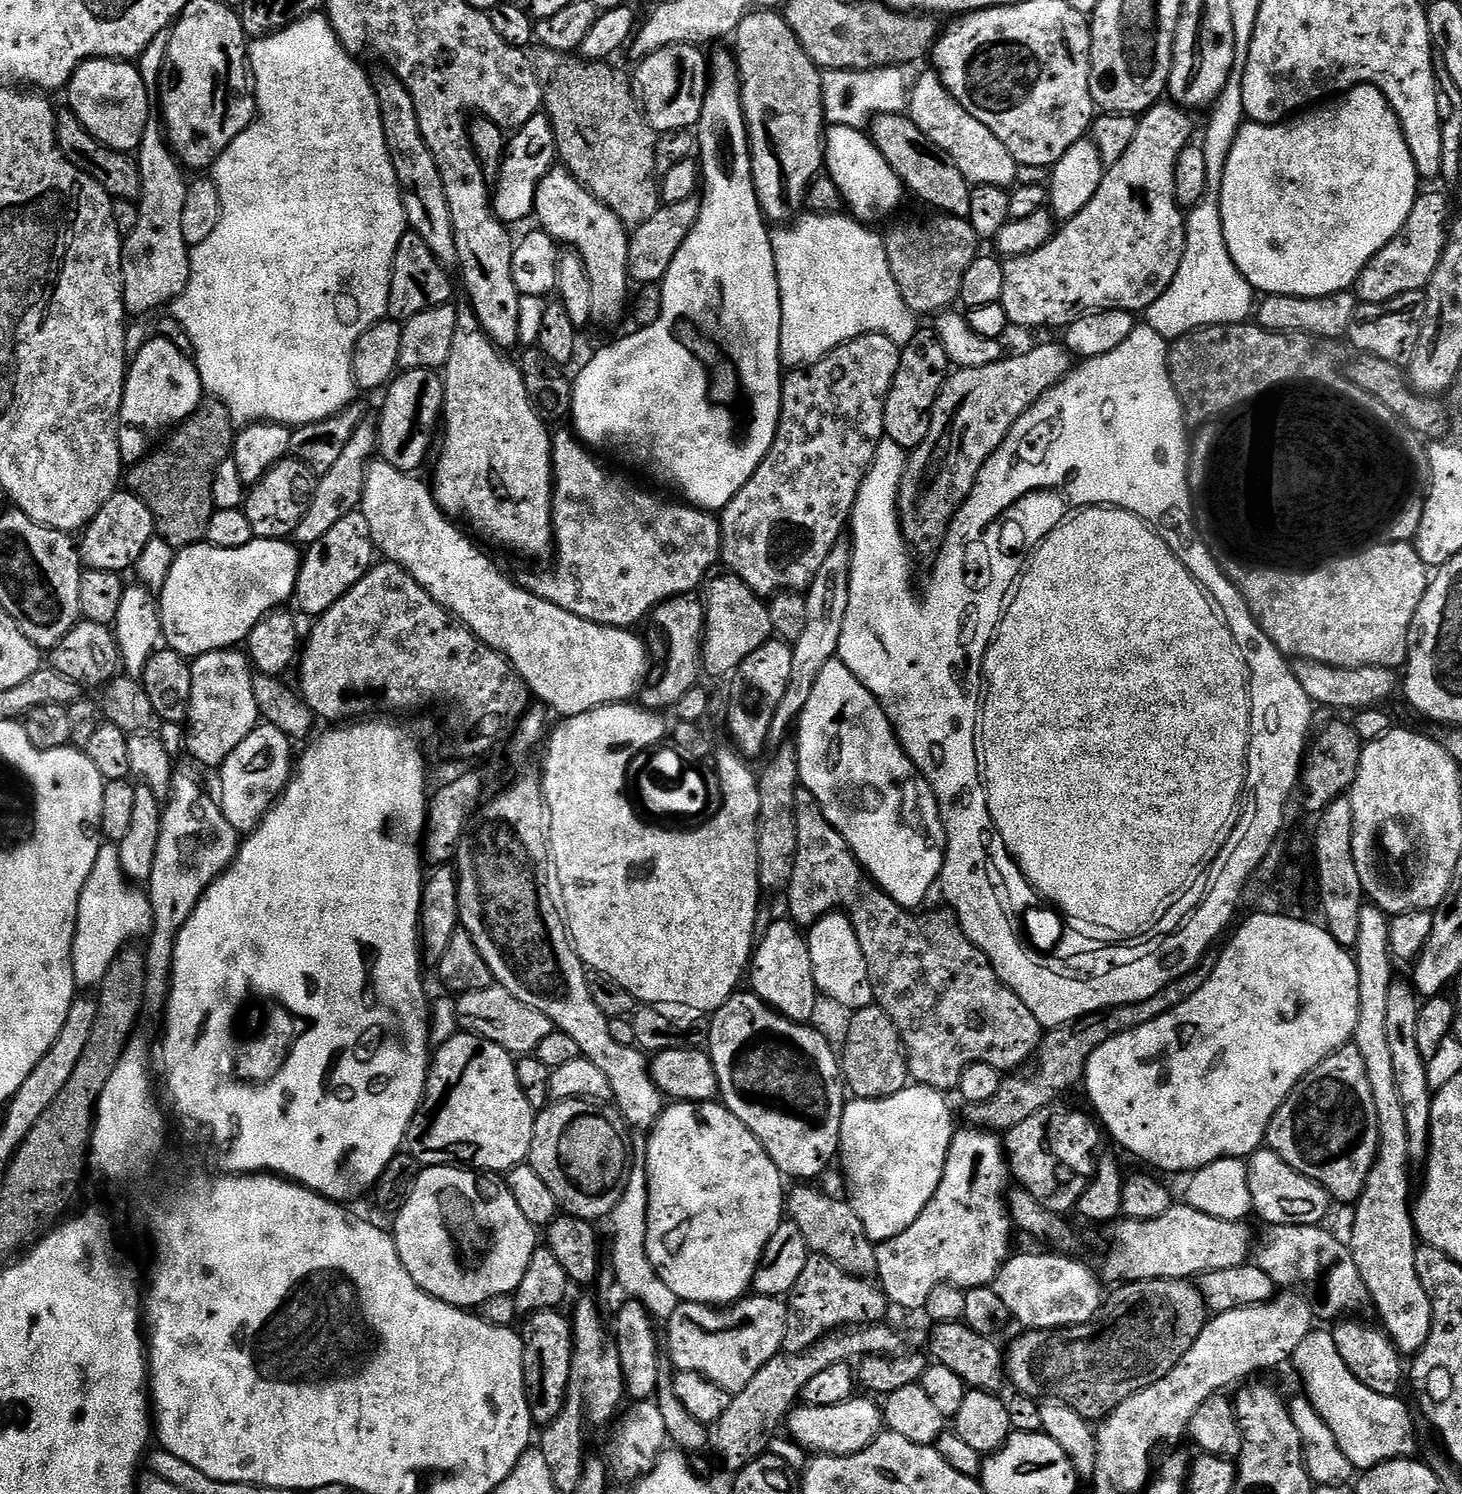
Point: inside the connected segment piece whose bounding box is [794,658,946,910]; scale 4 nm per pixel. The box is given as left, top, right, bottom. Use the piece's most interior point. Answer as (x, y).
(850, 758)

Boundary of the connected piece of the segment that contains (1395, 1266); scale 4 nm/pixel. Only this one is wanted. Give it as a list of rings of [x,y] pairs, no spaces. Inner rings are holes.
[[[1368,902],[1365,903],[1364,908],[1361,909],[1360,913],[1358,914],[1358,942],[1356,943],[1354,949],[1354,959],[1356,961],[1356,969],[1358,970],[1358,1026],[1354,1030],[1354,1034],[1352,1035],[1352,1040],[1355,1043],[1356,1049],[1358,1050],[1358,1054],[1362,1054],[1362,1062],[1366,1062],[1366,1078],[1370,1078],[1370,1090],[1374,1094],[1374,1106],[1376,1107],[1376,1113],[1378,1114],[1378,1134],[1380,1135],[1380,1145],[1378,1146],[1378,1154],[1376,1156],[1376,1161],[1374,1162],[1374,1166],[1370,1170],[1370,1174],[1366,1178],[1366,1186],[1364,1187],[1364,1192],[1360,1195],[1360,1199],[1355,1201],[1354,1209],[1356,1208],[1356,1217],[1352,1220],[1352,1240],[1350,1239],[1350,1247],[1352,1249],[1352,1257],[1354,1258],[1354,1262],[1358,1266],[1358,1274],[1362,1274],[1362,1282],[1366,1282],[1366,1286],[1368,1287],[1368,1295],[1370,1297],[1371,1303],[1374,1305],[1376,1304],[1376,1308],[1380,1311],[1380,1320],[1379,1323],[1382,1325],[1383,1331],[1388,1333],[1388,1337],[1392,1339],[1393,1344],[1395,1344],[1396,1348],[1402,1353],[1405,1357],[1411,1358],[1416,1355],[1416,1353],[1422,1350],[1422,1346],[1427,1342],[1430,1336],[1430,1330],[1432,1329],[1432,1307],[1430,1306],[1430,1298],[1426,1294],[1426,1290],[1422,1286],[1422,1282],[1418,1278],[1418,1270],[1416,1269],[1416,1249],[1418,1247],[1418,1237],[1416,1235],[1416,1225],[1412,1222],[1412,1208],[1410,1207],[1410,1196],[1408,1200],[1408,1168],[1410,1169],[1410,1161],[1408,1159],[1408,1139],[1406,1138],[1406,1134],[1404,1133],[1404,1119],[1402,1118],[1402,1114],[1400,1113],[1400,1099],[1398,1098],[1398,1094],[1396,1093],[1396,1083],[1394,1082],[1394,1078],[1392,1077],[1392,1067],[1390,1066],[1390,1046],[1386,1042],[1386,1001],[1390,999],[1390,986],[1392,985],[1392,981],[1394,979],[1394,973],[1392,973],[1392,964],[1394,965],[1394,957],[1392,955],[1392,951],[1389,950],[1390,946],[1390,930],[1388,929],[1390,923],[1390,916],[1389,913],[1383,912],[1382,909],[1377,908],[1375,904]]]

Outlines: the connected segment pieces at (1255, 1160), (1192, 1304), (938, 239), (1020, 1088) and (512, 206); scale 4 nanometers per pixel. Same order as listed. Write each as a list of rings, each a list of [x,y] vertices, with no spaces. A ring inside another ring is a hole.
[[[1271,1150],[1253,1152],[1247,1157],[1248,1181],[1250,1182],[1250,1198],[1255,1215],[1265,1220],[1265,1225],[1275,1226],[1277,1224],[1314,1224],[1319,1225],[1320,1220],[1328,1212],[1330,1197],[1328,1191],[1320,1184],[1315,1184],[1310,1178],[1306,1178],[1298,1170],[1294,1170],[1278,1154]]]
[[[1133,1280],[1124,1282],[1119,1285],[1120,1288],[1112,1297],[1103,1301],[1102,1307],[1096,1316],[1090,1322],[1085,1324],[1074,1324],[1070,1328],[1054,1328],[1051,1330],[1024,1330],[1019,1334],[1020,1337],[1013,1342],[1009,1348],[1006,1348],[1006,1380],[1009,1385],[1013,1384],[1015,1391],[1021,1396],[1034,1396],[1037,1398],[1055,1398],[1066,1402],[1074,1410],[1078,1410],[1078,1414],[1082,1414],[1082,1418],[1086,1418],[1090,1422],[1103,1421],[1122,1402],[1126,1402],[1126,1398],[1133,1396],[1138,1390],[1142,1390],[1146,1386],[1150,1386],[1154,1382],[1158,1382],[1158,1378],[1166,1378],[1166,1374],[1170,1374],[1170,1370],[1174,1370],[1174,1366],[1178,1366],[1178,1362],[1186,1354],[1186,1350],[1190,1350],[1190,1346],[1194,1346],[1194,1342],[1198,1338],[1198,1334],[1202,1334],[1205,1324],[1210,1319],[1210,1313],[1204,1304],[1204,1299],[1200,1293],[1199,1287],[1192,1280]]]
[[[932,214],[929,220],[900,220],[883,233],[883,238],[890,274],[894,274],[894,282],[898,282],[898,290],[902,290],[902,298],[912,312],[931,317],[959,301],[962,277],[978,255],[978,237],[967,219]]]
[[[1209,954],[1200,961],[1200,965],[1194,971],[1189,972],[1188,975],[1182,978],[1178,978],[1174,982],[1170,982],[1158,994],[1154,994],[1154,998],[1146,998],[1142,1002],[1130,1002],[1129,1004],[1114,1006],[1113,1008],[1104,1008],[1100,1012],[1092,1012],[1089,1016],[1082,1017],[1081,1020],[1074,1020],[1070,1024],[1059,1024],[1057,1028],[1047,1029],[1043,1033],[1040,1047],[1037,1048],[1034,1063],[1031,1065],[1031,1068],[1033,1067],[1032,1076],[1016,1076],[1020,1074],[1005,1075],[1008,1077],[1001,1082],[1000,1089],[985,1104],[972,1104],[969,1106],[967,1123],[973,1128],[991,1130],[996,1134],[1003,1134],[1010,1131],[1014,1126],[1018,1126],[1018,1122],[1031,1118],[1033,1114],[1038,1114],[1038,1110],[1055,1105],[1059,1101],[1056,1099],[1067,1088],[1072,1088],[1075,1084],[1077,1087],[1083,1081],[1084,1071],[1088,1065],[1090,1054],[1094,1054],[1094,1050],[1098,1050],[1098,1046],[1102,1046],[1102,1042],[1110,1042],[1110,1038],[1114,1038],[1118,1034],[1126,1034],[1138,1026],[1146,1026],[1146,1022],[1154,1022],[1154,1018],[1158,1018],[1170,1010],[1182,1006],[1182,1002],[1186,1002],[1186,998],[1194,995],[1204,985],[1206,978],[1210,978],[1215,964],[1216,956]]]
[[[537,114],[511,133],[504,150],[500,176],[494,181],[492,210],[503,224],[515,226],[531,217],[536,210],[538,184],[546,174],[557,167],[556,135],[552,119],[547,114]]]

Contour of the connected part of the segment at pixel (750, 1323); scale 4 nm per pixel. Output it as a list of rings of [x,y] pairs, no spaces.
[[[749,1294],[735,1304],[713,1306],[710,1304],[689,1304],[681,1302],[678,1310],[670,1314],[666,1321],[668,1340],[666,1336],[666,1356],[672,1359],[671,1367],[676,1372],[697,1372],[710,1382],[722,1386],[733,1394],[746,1390],[750,1386],[750,1378],[770,1362],[770,1358],[781,1355],[786,1326],[788,1325],[788,1305],[779,1296],[758,1296]]]

